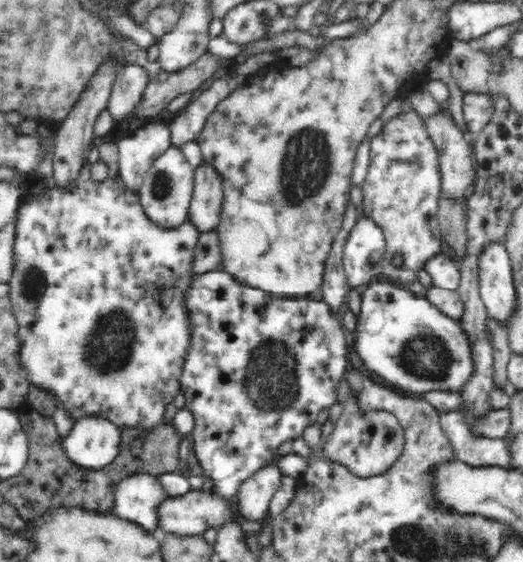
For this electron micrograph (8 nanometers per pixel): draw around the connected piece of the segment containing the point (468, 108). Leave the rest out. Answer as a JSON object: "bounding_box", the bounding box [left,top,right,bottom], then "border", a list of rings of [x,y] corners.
{"bounding_box":[463,93,493,133],"border":[[[466,93],[463,97],[463,119],[467,133],[479,133],[493,117],[493,104],[489,95]]]}

